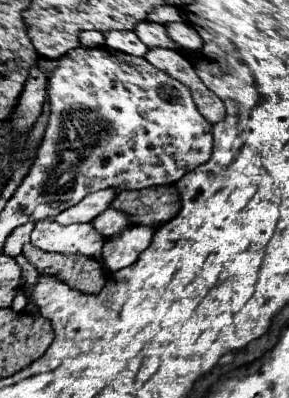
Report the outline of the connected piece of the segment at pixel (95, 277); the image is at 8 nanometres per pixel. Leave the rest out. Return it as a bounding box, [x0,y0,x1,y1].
[22,242,106,294]

